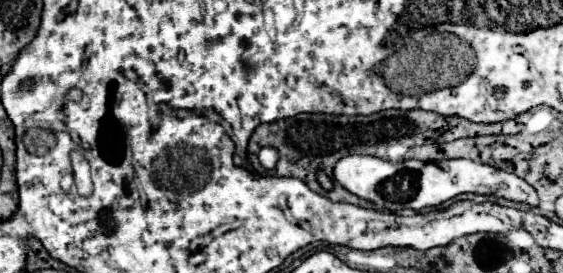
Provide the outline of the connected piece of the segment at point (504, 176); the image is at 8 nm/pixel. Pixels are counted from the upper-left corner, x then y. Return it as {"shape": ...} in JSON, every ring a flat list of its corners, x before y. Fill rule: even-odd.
{"shape":[[346,156,340,158,334,166,334,180,342,184,348,192,364,198,380,208,390,212,398,212,402,208,422,210,426,206,438,206,458,194,476,192,476,194,500,194,508,200,522,202,528,206,538,206,536,190,518,178,516,174,498,170,494,166,474,162,474,160,440,160,440,162,420,162,420,160,406,160,402,164,392,164,382,158,374,156]]}

